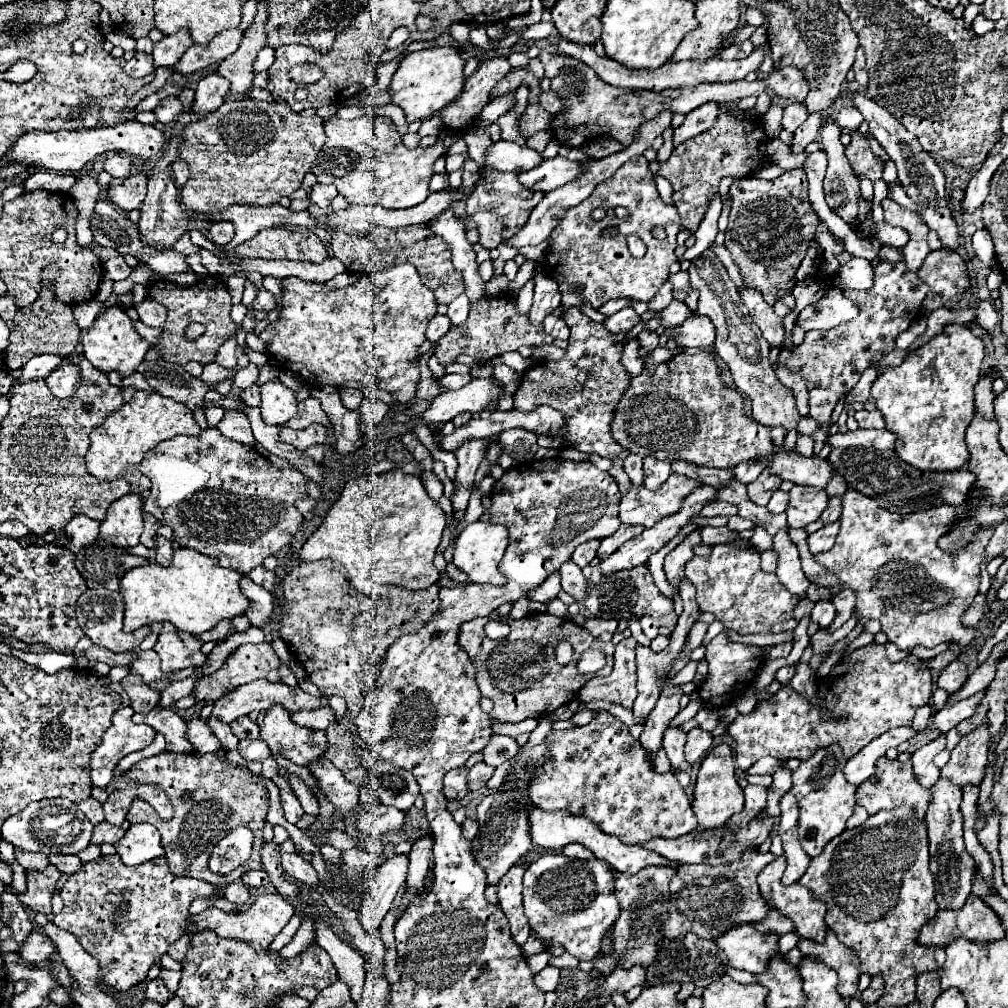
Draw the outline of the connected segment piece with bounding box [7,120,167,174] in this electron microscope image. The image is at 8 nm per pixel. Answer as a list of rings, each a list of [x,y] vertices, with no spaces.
[[[129,120],[129,122],[121,122],[115,126],[101,126],[101,128],[87,128],[87,130],[61,130],[61,132],[29,132],[23,134],[13,150],[7,154],[11,156],[17,164],[33,164],[33,166],[41,166],[47,170],[55,170],[55,172],[81,172],[87,162],[91,162],[93,158],[107,154],[107,152],[125,152],[129,156],[135,158],[153,158],[161,152],[161,148],[165,146],[165,136],[161,130],[157,130],[151,124],[141,124],[137,120]]]

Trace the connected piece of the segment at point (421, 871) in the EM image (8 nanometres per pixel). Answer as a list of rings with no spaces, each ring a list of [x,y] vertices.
[[[431,832],[423,834],[411,848],[409,854],[409,872],[407,872],[407,886],[409,892],[419,894],[425,890],[427,886],[427,874],[429,874],[429,862],[431,862],[431,854],[433,854],[433,836]]]

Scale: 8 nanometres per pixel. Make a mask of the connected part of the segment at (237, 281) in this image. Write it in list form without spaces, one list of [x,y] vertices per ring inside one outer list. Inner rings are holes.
[[[234,274],[226,278],[225,285],[231,294],[233,305],[241,303],[246,279],[247,278],[242,274]]]

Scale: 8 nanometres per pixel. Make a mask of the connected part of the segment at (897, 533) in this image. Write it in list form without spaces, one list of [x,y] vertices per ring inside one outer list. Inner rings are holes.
[[[847,490],[843,496],[841,530],[837,534],[835,546],[829,552],[817,554],[815,560],[829,572],[839,576],[847,588],[855,590],[855,614],[859,614],[861,618],[877,618],[883,624],[883,632],[901,650],[911,650],[915,646],[935,648],[943,642],[955,642],[963,648],[975,638],[975,628],[961,626],[961,616],[969,608],[973,598],[979,594],[979,566],[983,562],[987,542],[991,540],[995,528],[979,528],[975,530],[973,540],[965,548],[945,552],[939,548],[939,538],[945,536],[955,522],[957,512],[949,504],[913,514],[891,514],[885,508],[881,508],[873,498],[857,490]]]

